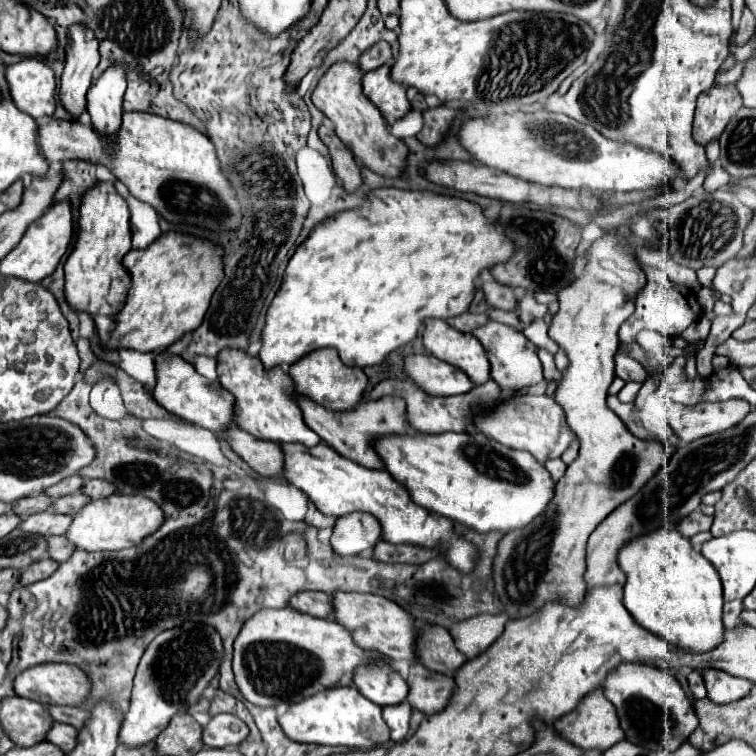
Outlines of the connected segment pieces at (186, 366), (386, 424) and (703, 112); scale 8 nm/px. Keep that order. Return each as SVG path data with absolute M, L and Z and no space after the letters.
M166 350L156 352L156 384L154 384L154 398L160 406L164 406L170 414L198 424L210 432L222 434L232 422L234 410L234 396L224 390L218 382L212 382L196 372L190 362L184 362L180 354L170 354Z
M294 392L292 396L296 398L296 402L302 410L304 422L308 424L310 430L320 434L320 438L328 446L332 446L336 452L340 452L342 456L346 456L366 468L382 468L382 460L372 448L372 442L376 440L376 436L408 432L408 424L404 418L404 412L406 412L404 398L384 396L380 400L362 400L362 404L356 406L356 410L348 410L348 414L332 414L332 410L324 410L324 406L316 406L314 402L308 402L308 398L302 398L302 394L298 394L298 392Z
M712 86L702 92L694 116L694 140L706 146L712 138L718 138L740 106L742 98L734 86Z

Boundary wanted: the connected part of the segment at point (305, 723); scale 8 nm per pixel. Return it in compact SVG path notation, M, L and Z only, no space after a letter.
M338 686L332 690L322 690L320 694L304 698L302 702L290 704L288 712L280 716L278 722L284 734L294 742L314 742L348 748L376 748L386 744L390 738L394 742L402 742L406 738L410 712L412 708L408 702L380 708L374 702L366 700L354 686Z

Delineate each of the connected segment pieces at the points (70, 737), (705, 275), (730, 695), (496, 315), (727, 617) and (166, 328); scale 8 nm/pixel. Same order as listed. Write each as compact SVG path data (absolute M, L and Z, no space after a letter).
M56 722L52 726L52 730L48 732L48 742L56 744L64 754L68 754L68 750L72 750L72 746L76 744L76 728L72 728L70 724L60 724Z
M706 266L706 268L700 268L698 270L698 282L704 286L704 288L712 288L712 278L716 274L716 268L714 266Z
M706 668L706 670L702 670L702 674L704 674L708 698L716 704L736 702L736 700L748 696L754 686L754 682L750 682L750 680L742 680L742 678L724 674L722 670L716 670L716 668Z
M490 308L490 310L488 310L488 316L490 316L492 320L504 322L504 324L520 330L520 318L518 318L516 312L504 312L504 310L494 310L494 308Z
M732 600L732 602L726 602L724 604L724 614L722 614L722 622L726 628L734 628L740 624L738 616L742 612L742 602L740 600Z
M166 232L158 236L148 248L144 250L130 250L124 256L124 266L128 268L132 276L132 286L128 290L128 298L120 314L116 316L114 328L110 332L110 340L104 344L106 348L134 348L140 352L156 352L158 348L168 348L174 342L178 342L184 332L194 332L196 326L200 326L212 294L216 292L216 286L224 278L224 248L202 240L198 236L188 236L180 232Z

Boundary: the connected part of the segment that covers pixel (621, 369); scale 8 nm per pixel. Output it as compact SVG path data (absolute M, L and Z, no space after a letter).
M618 354L616 356L616 376L626 380L626 382L644 382L646 380L646 370L640 362L624 356L624 354Z

